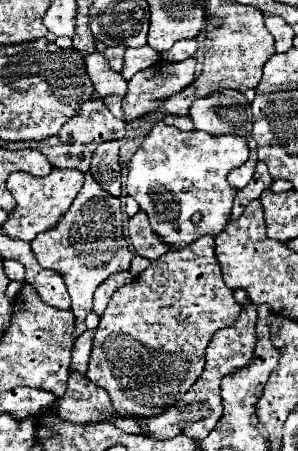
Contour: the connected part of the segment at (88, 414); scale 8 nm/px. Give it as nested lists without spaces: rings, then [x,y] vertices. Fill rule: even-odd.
[[[73,373],[69,377],[65,397],[57,399],[51,405],[51,409],[55,409],[61,419],[67,419],[73,423],[103,421],[105,411],[117,415],[115,409],[111,407],[109,395],[79,373]]]

